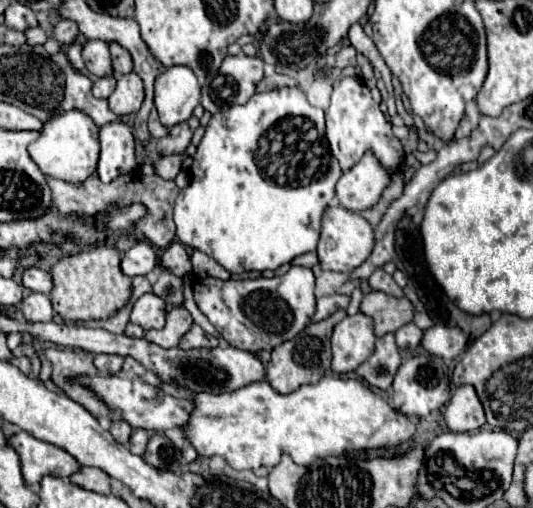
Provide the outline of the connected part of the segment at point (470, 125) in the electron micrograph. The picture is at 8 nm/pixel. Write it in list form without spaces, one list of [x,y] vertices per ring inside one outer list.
[[[471,100],[471,102],[467,104],[467,110],[465,110],[465,116],[463,116],[463,122],[459,124],[459,128],[457,128],[457,132],[455,132],[455,140],[469,136],[469,134],[477,128],[479,118],[481,118],[481,112],[479,112],[477,104]]]

